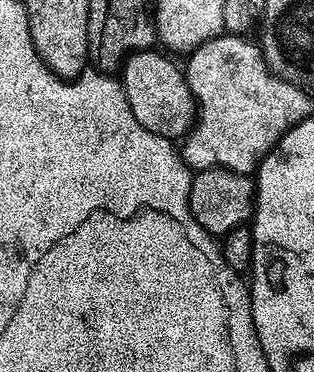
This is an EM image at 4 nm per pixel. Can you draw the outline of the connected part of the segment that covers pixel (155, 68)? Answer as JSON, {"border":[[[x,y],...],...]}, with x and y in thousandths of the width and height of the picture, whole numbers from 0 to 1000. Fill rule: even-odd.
{"border":[[[500,137],[430,140],[398,164],[392,223],[404,274],[417,285],[417,306],[430,306],[443,339],[455,339],[465,355],[576,371],[621,331],[627,274],[615,266],[599,220],[589,218],[586,191],[567,175],[561,183],[522,137]]]}

